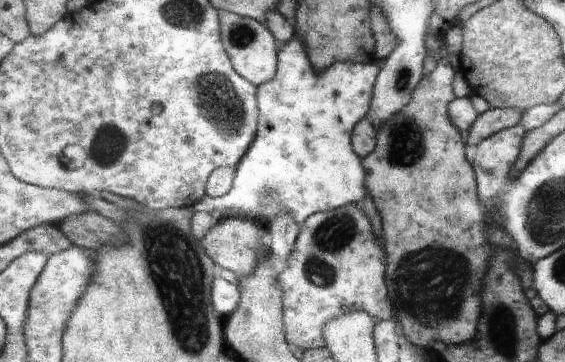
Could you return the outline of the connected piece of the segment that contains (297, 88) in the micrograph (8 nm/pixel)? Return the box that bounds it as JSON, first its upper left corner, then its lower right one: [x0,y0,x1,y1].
[196,35,381,225]

